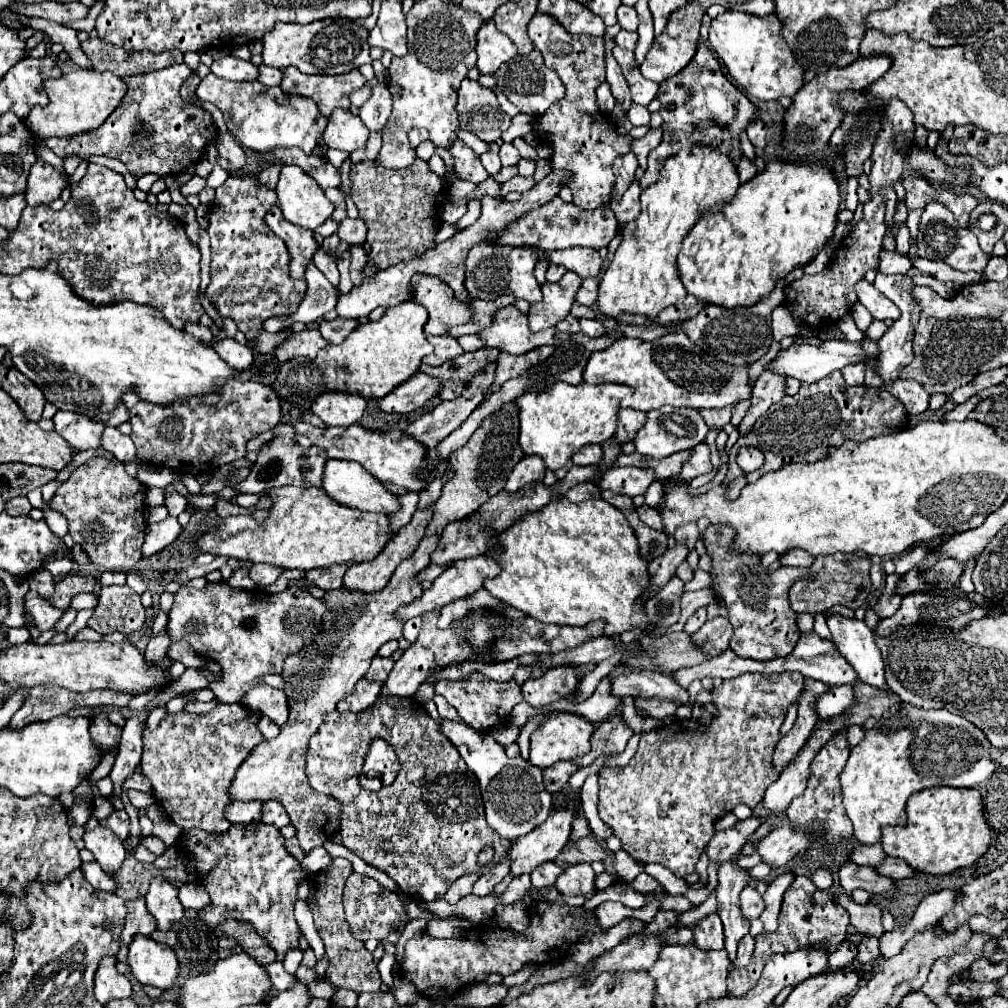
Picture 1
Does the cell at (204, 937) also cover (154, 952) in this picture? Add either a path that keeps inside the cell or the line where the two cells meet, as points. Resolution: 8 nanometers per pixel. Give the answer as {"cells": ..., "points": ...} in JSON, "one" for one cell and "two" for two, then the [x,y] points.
{"cells":"two","points":[[151,936],[155,941],[167,944],[171,949],[173,949],[175,955],[177,956],[182,971]]}

